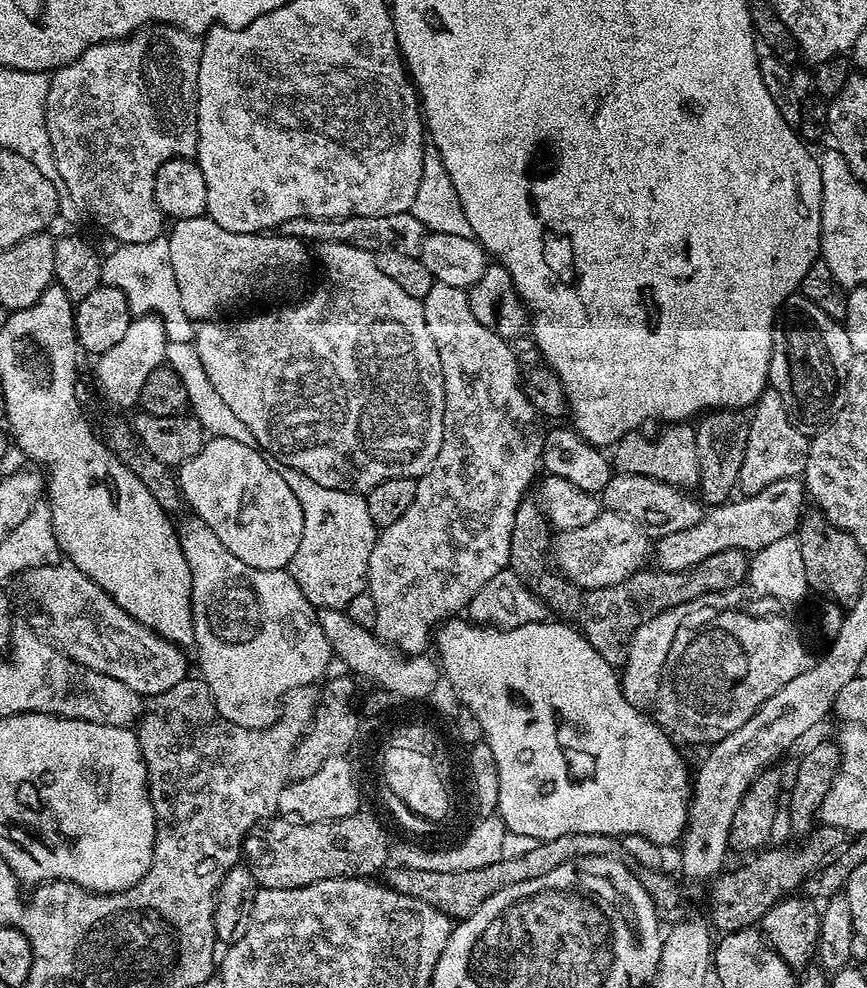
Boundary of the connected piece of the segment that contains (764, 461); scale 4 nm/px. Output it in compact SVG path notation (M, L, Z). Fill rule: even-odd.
M771 386L765 388L751 412L746 450L742 458L742 474L738 485L739 491L745 496L753 496L758 494L758 490L766 490L770 482L789 479L790 474L803 473L808 457L809 437L801 431L794 417L789 414L788 407L782 402L782 394L778 394L778 390Z

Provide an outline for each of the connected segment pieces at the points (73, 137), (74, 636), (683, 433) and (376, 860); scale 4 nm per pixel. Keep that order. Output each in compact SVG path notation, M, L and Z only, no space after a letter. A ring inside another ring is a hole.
M149 24L147 28L139 28L138 31L132 32L129 36L124 37L123 40L107 40L105 44L91 44L74 62L70 62L66 66L55 69L50 76L50 90L46 94L46 130L50 134L50 142L52 143L52 153L54 154L54 162L58 162L58 174L62 174L62 182L64 183L63 191L70 198L74 198L77 209L81 213L89 212L90 215L96 216L96 220L109 232L115 239L114 241L121 244L126 243L144 243L152 239L156 239L163 233L162 222L164 222L164 215L161 208L154 198L154 188L152 186L152 178L158 174L158 166L162 166L162 162L172 160L175 156L182 156L185 158L192 158L196 155L196 147L198 146L198 130L196 129L196 87L198 86L198 66L202 58L203 39L197 33L187 32L185 28L176 28L172 24Z
M61 562L59 564L45 564L36 566L27 573L28 592L34 599L40 600L40 608L48 615L52 623L51 639L55 641L61 652L75 664L94 670L98 674L106 674L134 690L141 698L151 698L178 686L188 675L188 660L185 649L179 644L171 644L168 640L154 632L149 632L142 624L137 624L132 617L126 616L124 611L110 602L106 590L98 586L82 570L74 565ZM108 628L112 631L112 645L108 648Z
M672 422L651 440L643 436L643 431L626 433L610 452L612 467L616 472L642 474L646 478L654 478L666 482L675 488L692 490L700 483L700 463L698 462L698 446L696 430L688 422Z
M361 810L354 816L313 824L299 824L283 818L269 819L259 830L249 832L244 840L243 859L246 861L247 868L254 874L257 885L260 888L274 890L301 888L323 880L375 877L377 875L375 872L389 863L390 839L388 840L387 834L384 833L383 826L374 817L367 816L366 812Z

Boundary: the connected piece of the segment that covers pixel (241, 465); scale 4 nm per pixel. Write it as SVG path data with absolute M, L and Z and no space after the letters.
M221 436L205 439L202 450L198 450L198 454L194 454L194 458L179 465L178 481L183 503L187 506L189 504L195 516L202 522L206 522L206 526L210 526L210 530L214 530L214 534L218 534L218 542L222 542L222 546L226 546L226 550L230 550L230 554L234 554L234 558L242 558L242 562L246 562L246 566L254 566L258 570L287 569L291 565L294 554L298 551L298 542L302 542L302 522L304 521L302 506L298 506L298 498L294 498L294 490L290 490L287 475L259 447L234 442L234 438L222 438Z

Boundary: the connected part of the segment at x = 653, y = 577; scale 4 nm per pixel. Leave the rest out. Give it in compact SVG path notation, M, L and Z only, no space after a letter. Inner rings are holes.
M722 550L722 554L713 554L711 558L706 558L706 562L698 562L698 566L693 568L677 572L641 570L614 586L585 591L582 609L584 637L590 642L590 646L594 646L594 650L598 650L598 654L602 654L602 658L606 658L608 664L623 666L638 626L642 626L660 612L699 596L741 587L745 583L749 566L742 564L744 555L745 553L738 550Z

